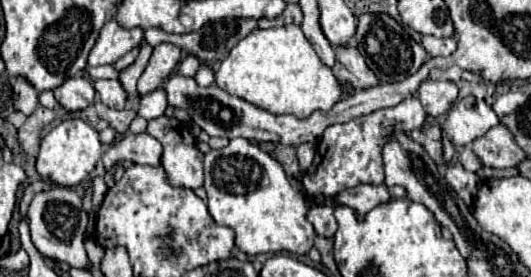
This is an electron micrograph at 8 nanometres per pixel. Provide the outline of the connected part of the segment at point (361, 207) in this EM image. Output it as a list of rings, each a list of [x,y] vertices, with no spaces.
[[[360,184],[356,188],[348,188],[336,196],[338,204],[346,204],[354,208],[358,214],[368,214],[374,206],[380,206],[382,202],[390,202],[390,192],[388,188],[374,186],[374,184]]]

